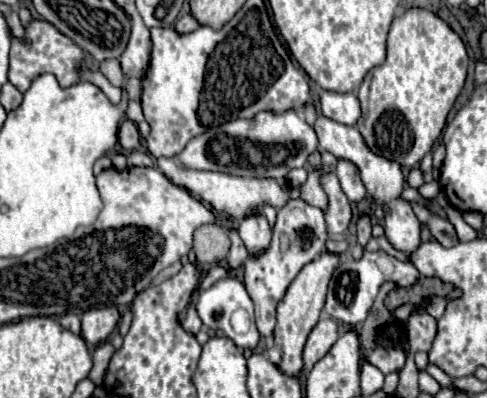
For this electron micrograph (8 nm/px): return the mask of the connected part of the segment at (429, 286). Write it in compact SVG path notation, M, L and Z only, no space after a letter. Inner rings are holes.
M420 278L414 286L410 288L394 288L386 298L384 304L390 312L394 312L402 304L422 304L430 296L442 296L446 298L454 290L452 284L446 284L438 278Z

